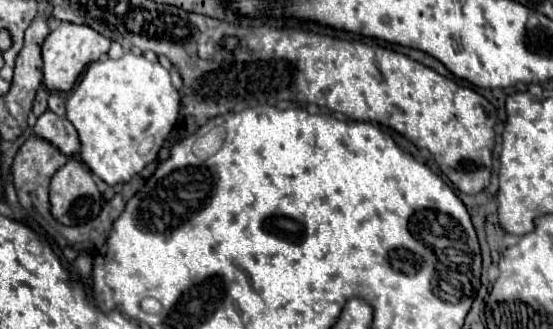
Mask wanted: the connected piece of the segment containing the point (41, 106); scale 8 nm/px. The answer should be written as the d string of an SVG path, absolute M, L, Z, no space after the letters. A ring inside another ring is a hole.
M41 87L41 89L37 91L35 103L33 103L33 115L35 115L35 117L39 117L41 113L45 113L45 111L47 111L47 97L49 97L47 89L45 89L45 87Z

